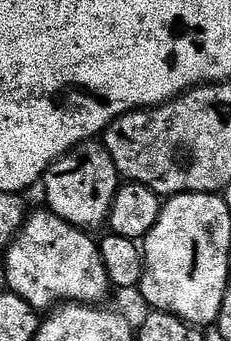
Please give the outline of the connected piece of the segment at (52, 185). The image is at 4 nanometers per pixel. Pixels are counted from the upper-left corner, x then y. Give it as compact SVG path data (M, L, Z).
M96 138L85 140L77 148L71 148L65 156L59 156L42 177L47 207L68 224L85 230L92 230L95 224L103 225L107 221L121 183L122 177L114 166L114 158L110 158L106 146Z

